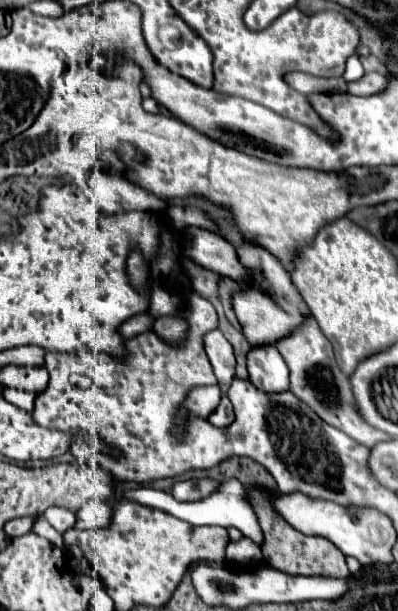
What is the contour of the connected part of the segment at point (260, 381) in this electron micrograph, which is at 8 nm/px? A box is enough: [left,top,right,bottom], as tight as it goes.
[248,345,290,393]

